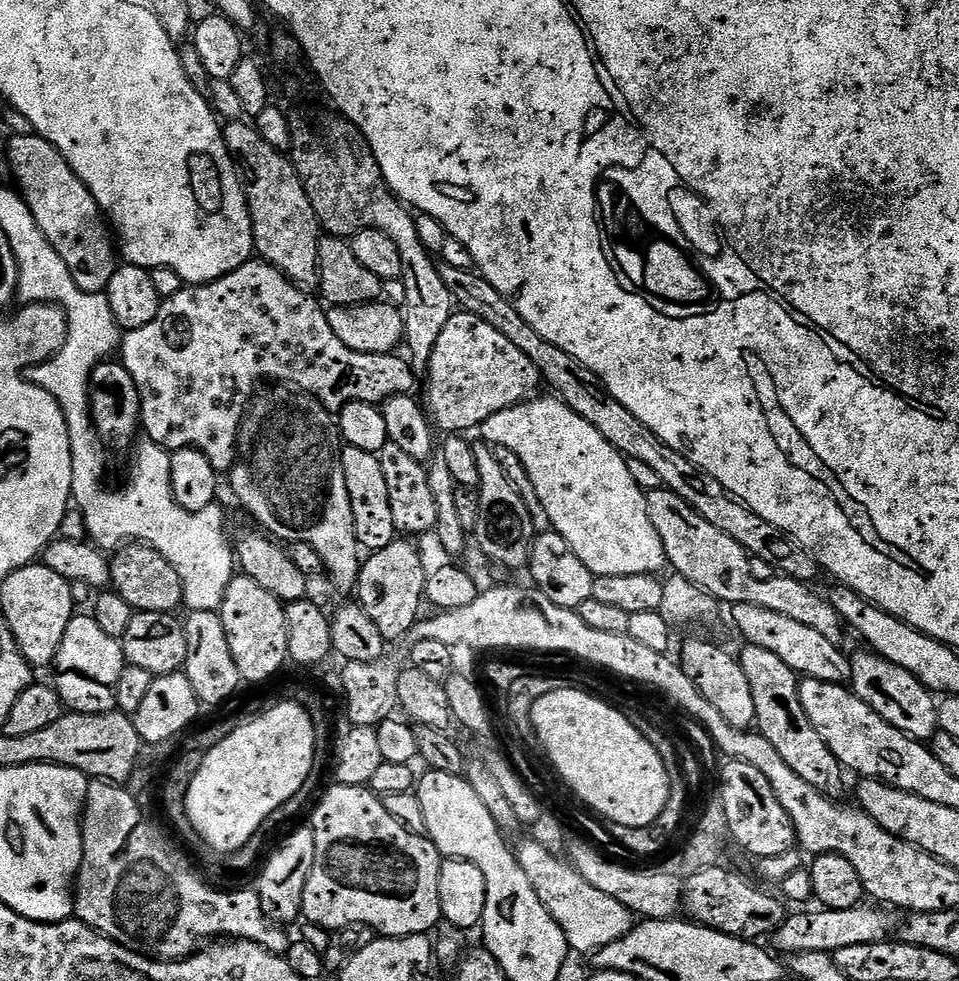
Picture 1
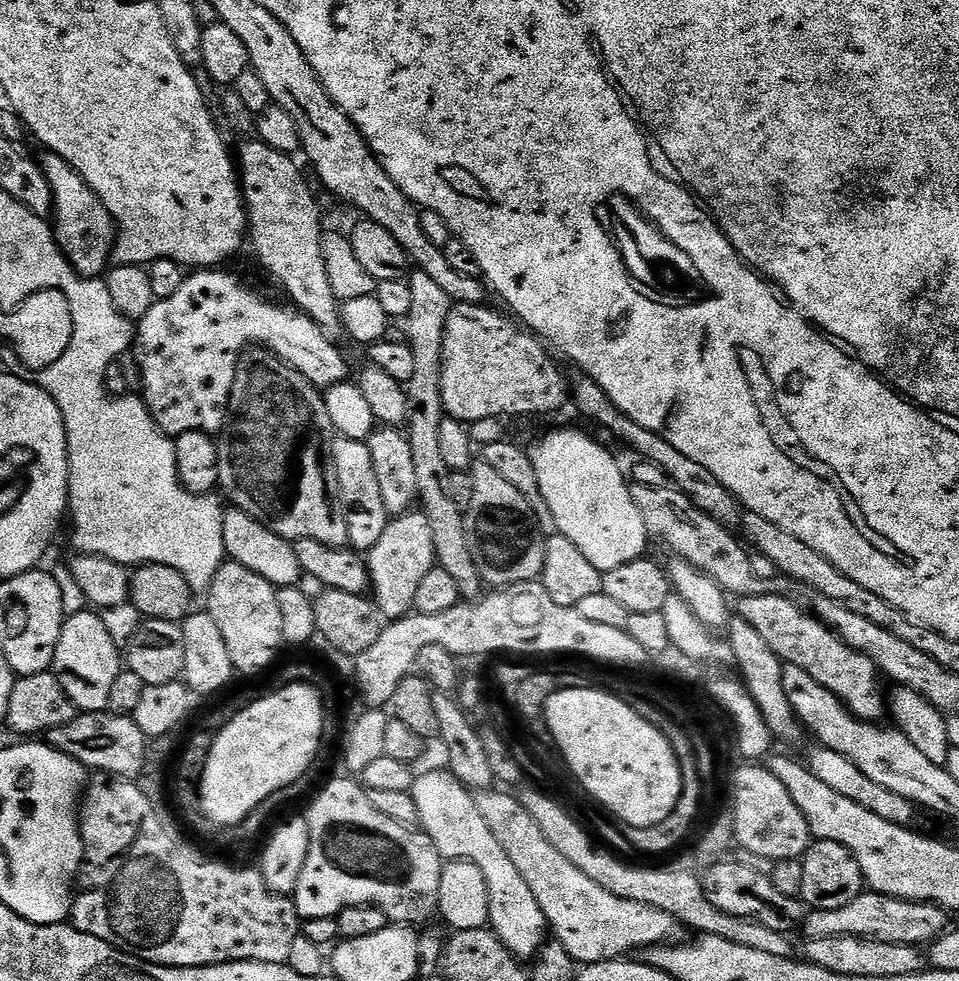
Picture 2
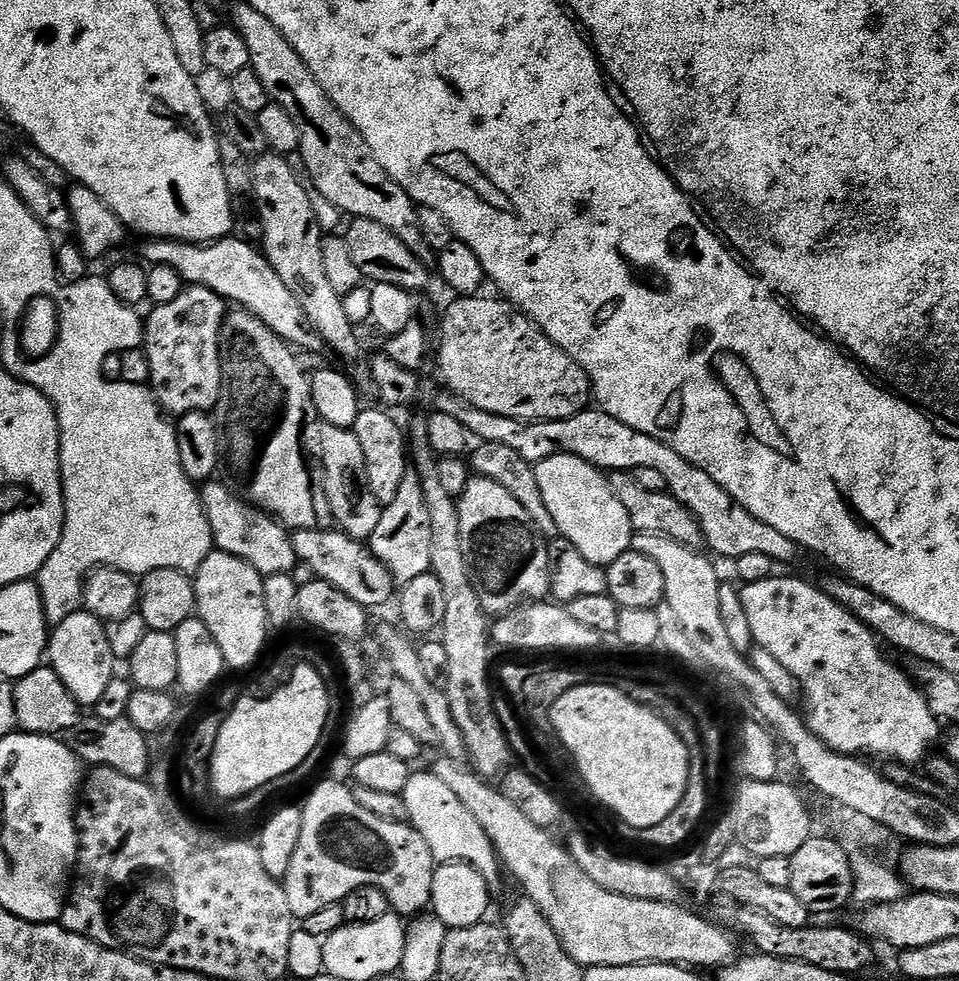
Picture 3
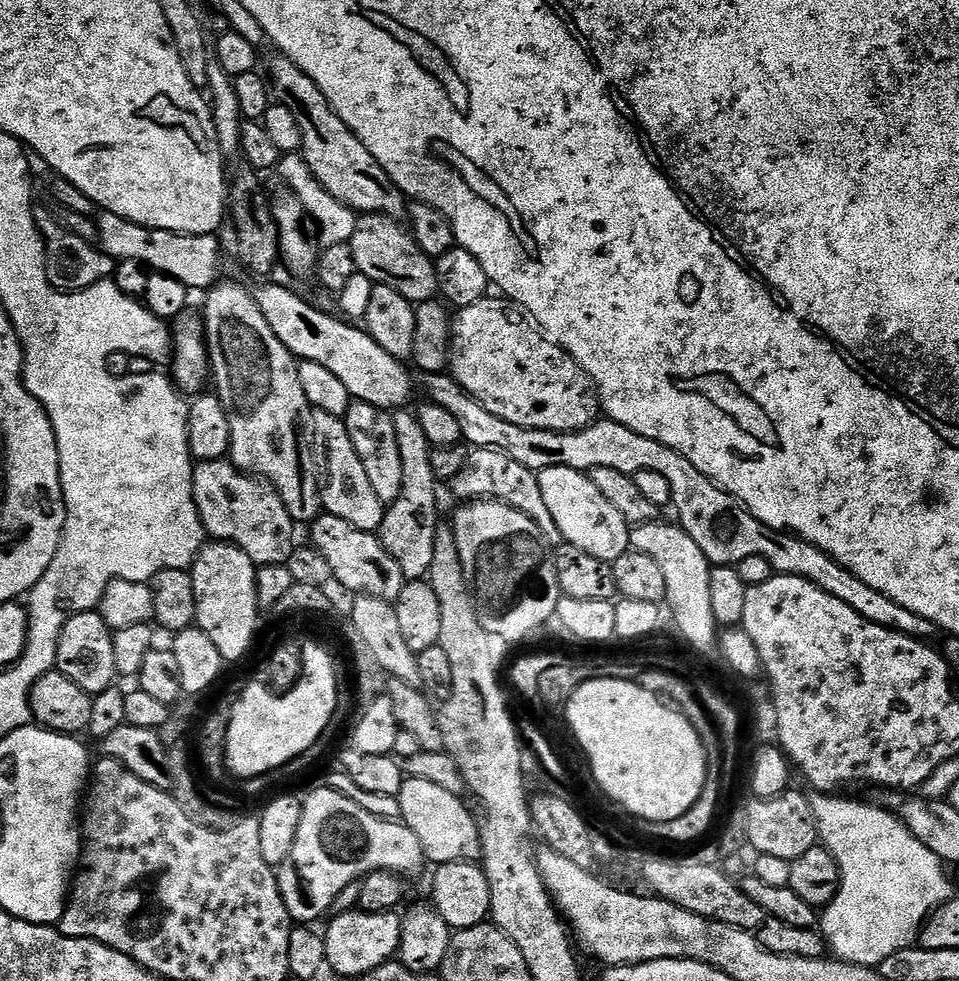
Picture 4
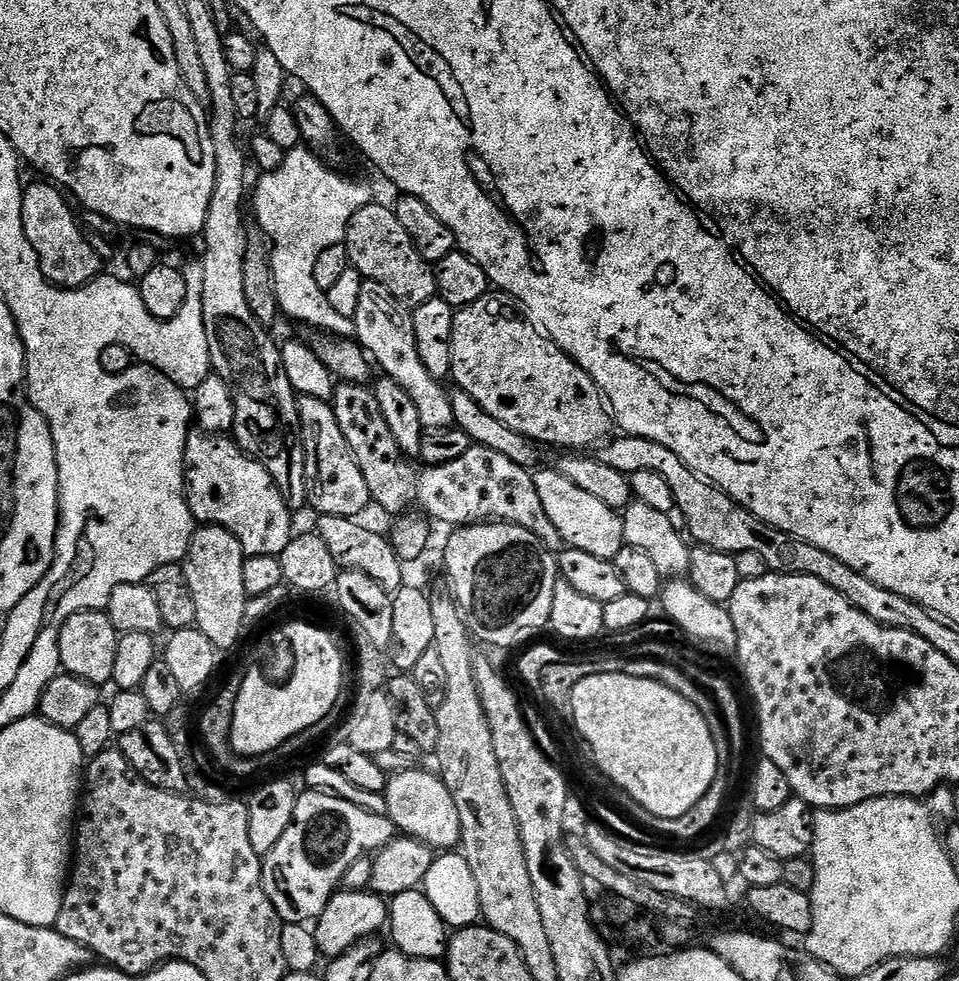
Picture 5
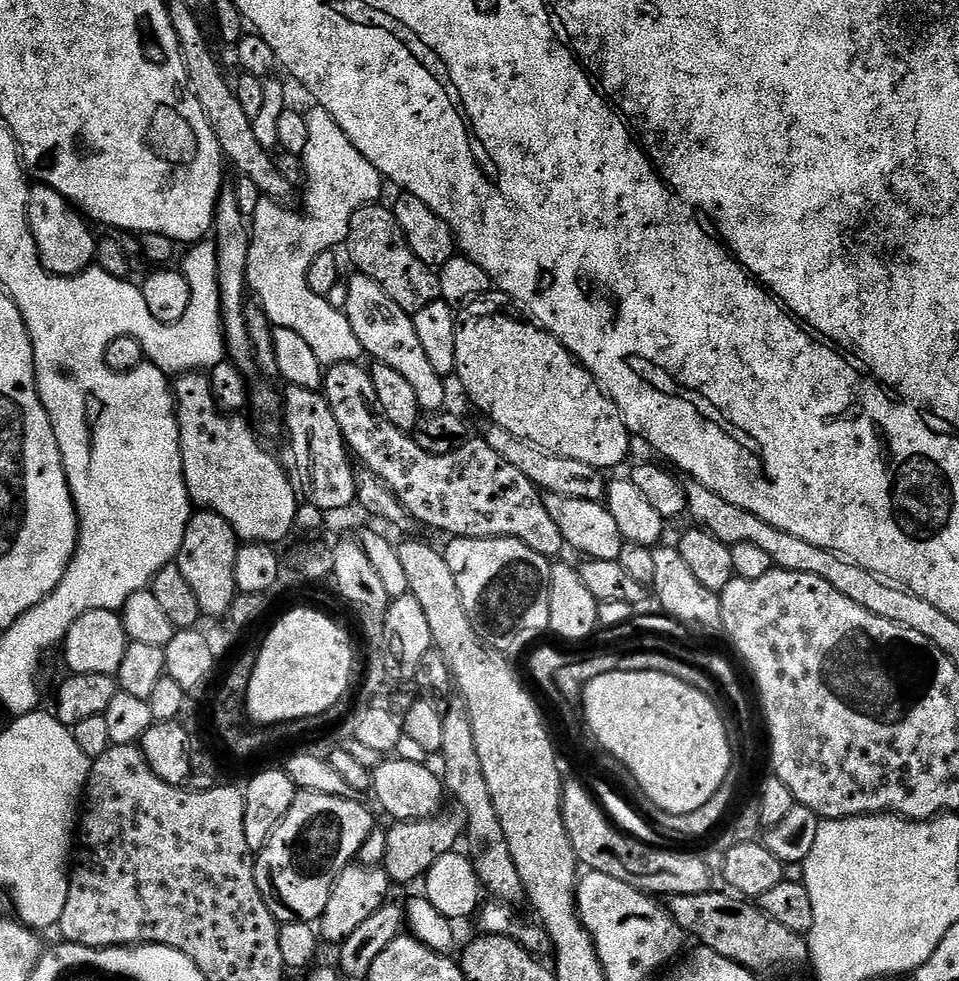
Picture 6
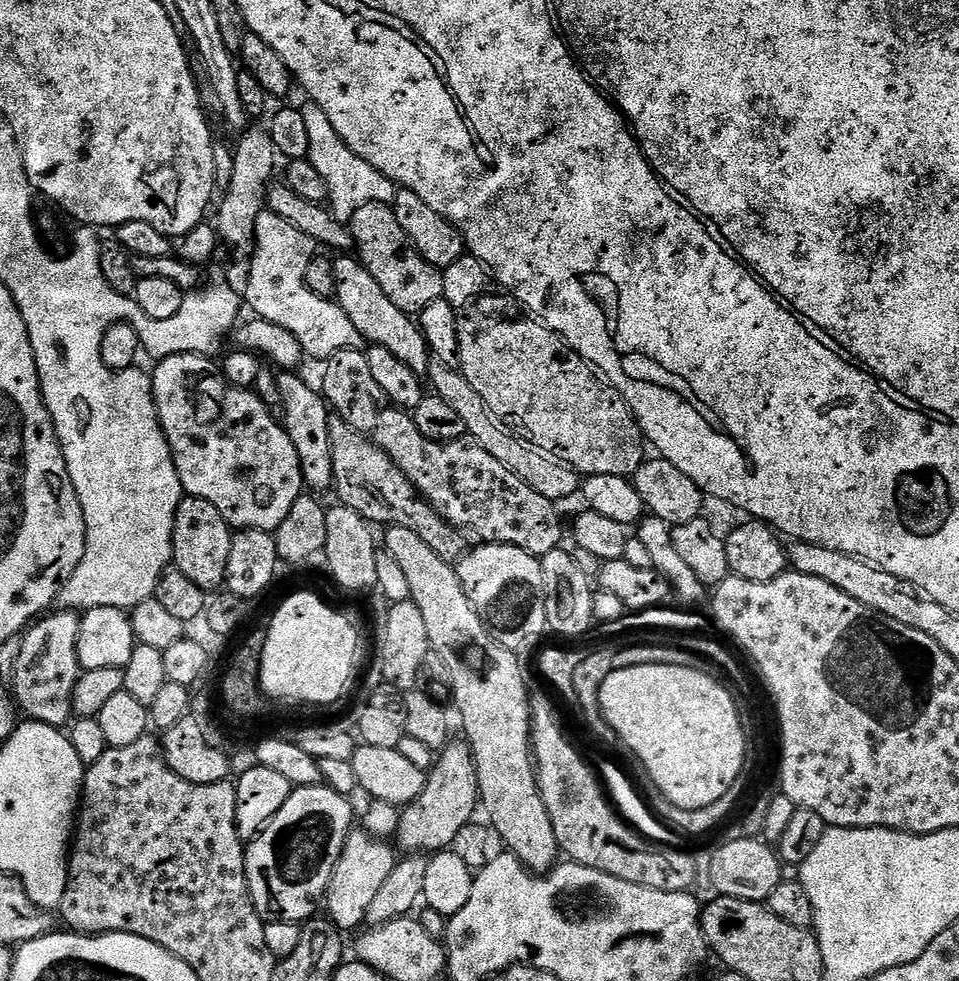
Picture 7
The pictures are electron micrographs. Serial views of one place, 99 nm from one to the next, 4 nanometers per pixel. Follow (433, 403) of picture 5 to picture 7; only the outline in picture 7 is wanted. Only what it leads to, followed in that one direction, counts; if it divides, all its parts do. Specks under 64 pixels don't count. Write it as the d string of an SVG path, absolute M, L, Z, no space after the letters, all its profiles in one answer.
M337 255L332 260L332 265L336 279L334 299L346 314L346 318L350 318L350 322L354 322L358 334L369 345L382 350L390 350L390 354L395 354L400 361L406 362L406 366L410 366L410 370L414 370L414 374L418 374L421 378L427 377L430 353L426 338L420 333L419 323L402 310L398 310L398 306L394 306L394 302L390 302L390 298L386 298L382 286L378 286L378 282L374 282L370 270L366 270L355 255Z

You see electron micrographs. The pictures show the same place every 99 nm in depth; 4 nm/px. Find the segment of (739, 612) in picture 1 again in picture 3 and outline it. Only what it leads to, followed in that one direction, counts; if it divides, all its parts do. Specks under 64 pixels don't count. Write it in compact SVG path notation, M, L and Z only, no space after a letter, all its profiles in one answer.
M777 574L766 578L766 582L754 582L746 584L740 588L742 594L742 606L746 606L746 619L750 622L750 630L755 647L762 650L770 650L770 654L774 654L774 658L778 658L778 662L782 662L782 666L786 666L786 670L790 670L790 674L795 678L799 691L802 696L809 700L808 712L806 711L806 721L809 729L821 739L832 751L840 752L844 756L854 756L857 758L873 758L872 756L881 756L884 760L896 760L897 765L913 766L919 762L928 760L932 747L939 745L942 740L942 732L940 736L941 721L930 710L930 706L926 702L923 690L919 684L912 679L907 671L904 672L895 664L894 661L888 660L889 653L882 647L881 641L875 632L870 631L865 624L858 618L854 618L854 614L850 614L838 602L834 602L824 593L824 589L815 583L807 584L804 580L799 580L796 576L783 576Z

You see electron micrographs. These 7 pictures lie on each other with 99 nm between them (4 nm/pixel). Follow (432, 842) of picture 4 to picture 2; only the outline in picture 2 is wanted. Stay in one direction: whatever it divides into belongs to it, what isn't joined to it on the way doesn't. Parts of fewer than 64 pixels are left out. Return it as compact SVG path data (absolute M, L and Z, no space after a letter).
M441 770L441 772L420 772L415 782L412 783L412 797L414 806L418 808L418 818L420 827L427 836L432 839L434 846L440 852L445 861L469 860L486 878L486 890L490 894L490 910L488 911L488 924L496 937L511 950L513 956L521 962L528 962L535 957L536 953L544 947L550 936L548 919L546 914L542 914L542 906L538 906L538 898L530 891L530 886L526 886L526 878L518 874L514 862L510 862L510 854L498 846L498 838L490 834L490 826L486 826L486 818L478 814L476 796L458 778L454 778L451 772Z

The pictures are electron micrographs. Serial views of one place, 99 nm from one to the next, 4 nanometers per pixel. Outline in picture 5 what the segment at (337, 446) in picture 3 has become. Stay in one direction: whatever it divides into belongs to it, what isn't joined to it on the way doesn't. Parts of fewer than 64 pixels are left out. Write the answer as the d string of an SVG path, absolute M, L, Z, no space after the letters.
M300 396L296 405L304 451L314 457L314 463L306 470L311 503L320 516L363 517L363 512L372 504L370 486L366 486L366 478L362 478L362 470L358 470L358 462L346 442L346 434L342 434L342 426L338 426L338 418L334 418L331 403L322 398Z

